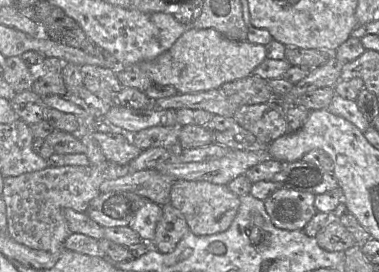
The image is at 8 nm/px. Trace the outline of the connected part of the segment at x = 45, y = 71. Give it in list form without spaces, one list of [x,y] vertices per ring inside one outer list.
[[[42,57],[41,60],[29,66],[32,77],[31,90],[41,97],[50,95],[65,95],[66,87],[62,77],[63,62],[55,57]]]

